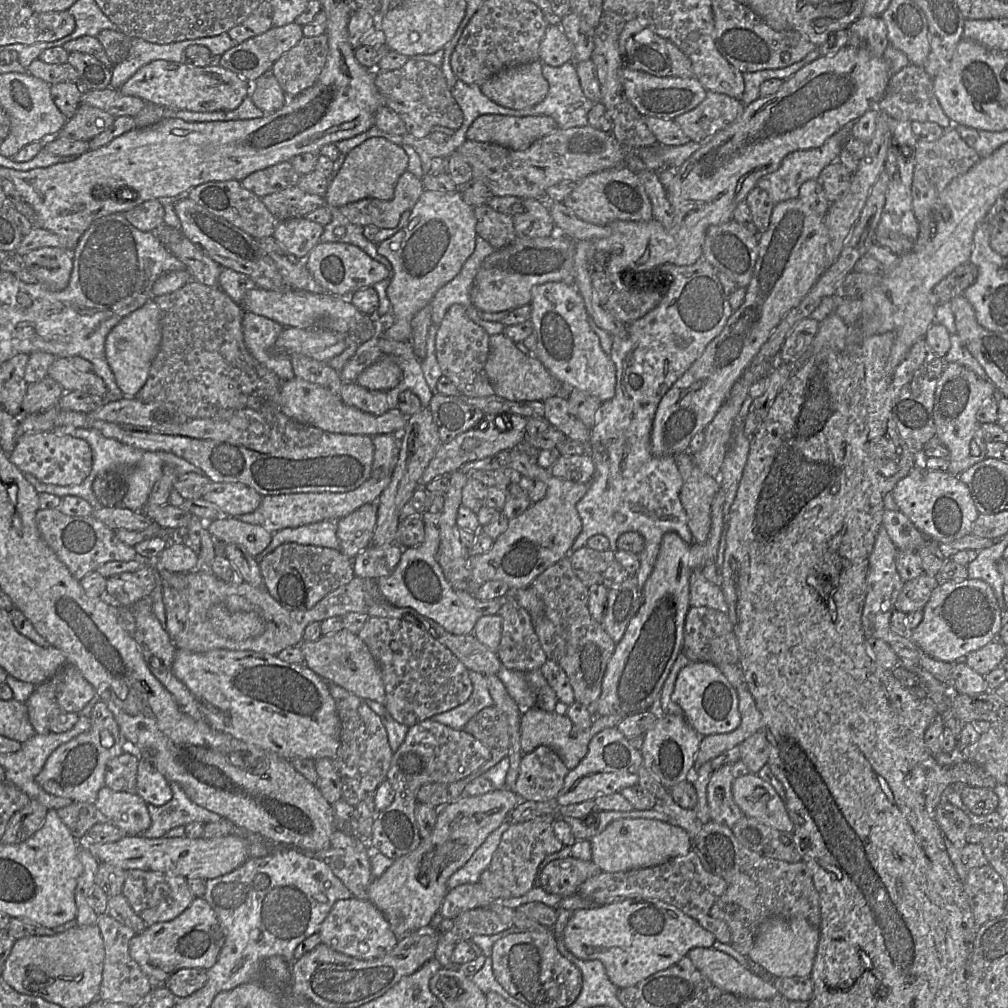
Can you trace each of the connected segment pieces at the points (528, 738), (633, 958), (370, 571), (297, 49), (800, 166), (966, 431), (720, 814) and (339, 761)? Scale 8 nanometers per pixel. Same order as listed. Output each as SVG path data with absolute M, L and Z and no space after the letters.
M532 707L521 715L520 746L524 754L532 752L538 746L545 745L553 749L562 759L566 767L575 768L588 752L588 745L594 735L606 728L617 726L625 717L620 715L594 716L593 724L585 730L577 729L566 714L548 712L538 707Z
M633 898L597 908L576 910L562 936L567 949L581 960L599 960L610 981L619 989L636 985L653 974L668 969L697 947L711 948L716 939L712 933L678 908L651 898Z
M396 543L369 546L352 559L355 576L377 580L391 575L400 562L403 550Z
M326 33L303 37L274 63L271 71L288 97L296 97L316 83L326 65L328 51Z
M847 125L820 147L810 150L799 150L788 154L781 162L780 167L763 177L761 177L756 187L767 192L774 204L779 202L796 199L799 197L800 186L808 180L818 180L821 171L828 165L837 161L842 148L848 138L851 137L851 125Z
M957 363L945 365L934 394L933 420L935 435L949 450L948 472L951 474L959 476L975 463L988 458L977 412L995 393L996 389L989 380L978 377L966 367Z
M741 760L723 765L711 773L707 785L707 804L711 820L730 828L745 817L732 798L731 785L736 778L749 773Z
M329 683L329 690L341 723L340 743L334 765L341 781L342 799L355 807L366 796L374 795L379 785L386 780L394 752L381 718L364 699L333 683Z

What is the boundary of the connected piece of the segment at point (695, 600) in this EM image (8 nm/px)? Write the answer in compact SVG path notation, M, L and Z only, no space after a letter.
M701 569L693 571L690 576L689 602L691 607L704 606L725 614L728 612L721 587L707 581Z

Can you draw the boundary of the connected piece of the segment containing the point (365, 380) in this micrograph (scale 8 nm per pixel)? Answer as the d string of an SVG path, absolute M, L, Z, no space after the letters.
M384 356L364 369L356 382L369 390L388 391L395 388L402 379L402 370L395 356Z

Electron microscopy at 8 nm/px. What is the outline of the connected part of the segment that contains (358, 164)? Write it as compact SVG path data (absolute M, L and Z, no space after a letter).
M371 138L350 151L341 169L330 177L324 206L341 207L366 198L390 200L400 176L408 170L409 156L402 146L384 138Z

